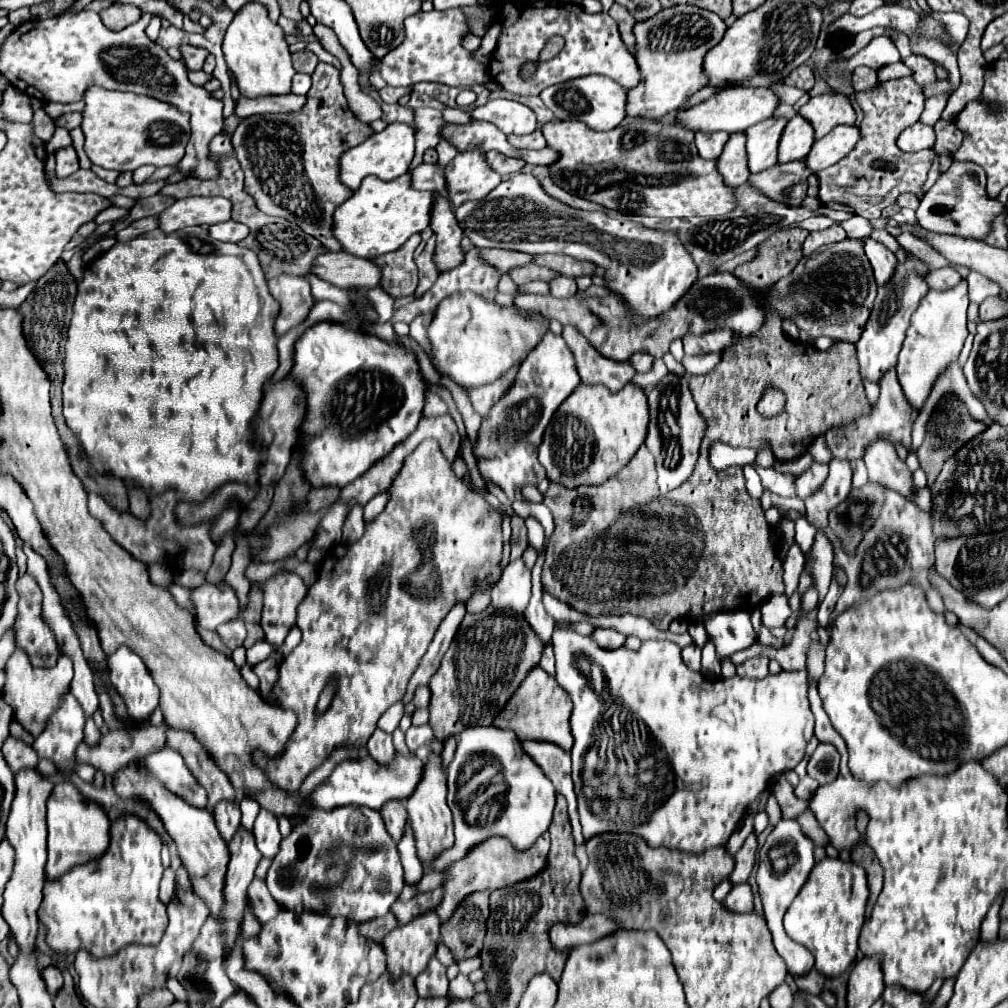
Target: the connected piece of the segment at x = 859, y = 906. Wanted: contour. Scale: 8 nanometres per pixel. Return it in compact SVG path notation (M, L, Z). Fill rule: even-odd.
M825 858L815 864L809 880L785 912L787 934L815 956L815 970L829 978L841 976L857 958L857 940L865 920L869 888L865 870L853 862Z

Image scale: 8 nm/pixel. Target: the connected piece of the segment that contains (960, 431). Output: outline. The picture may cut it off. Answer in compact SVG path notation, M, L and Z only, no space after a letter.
M955 398L943 400L943 402L939 404L939 408L935 410L935 414L933 414L929 426L927 426L927 438L925 438L923 446L919 446L917 452L915 452L917 458L919 458L919 462L921 462L921 468L927 472L929 484L935 482L935 478L937 478L937 474L939 474L943 462L945 462L951 454L955 454L955 452L959 450L959 446L963 446L967 440L971 440L973 436L977 436L977 434L983 432L985 428L987 428L987 424L973 420L973 418L969 416L967 408L965 408L959 400L955 400Z

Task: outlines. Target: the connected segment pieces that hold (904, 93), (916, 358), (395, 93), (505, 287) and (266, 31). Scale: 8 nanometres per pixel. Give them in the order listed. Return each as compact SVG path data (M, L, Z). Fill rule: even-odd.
M913 78L887 80L887 82L879 82L879 86L875 86L875 90L855 92L855 100L863 110L863 122L859 126L861 138L855 144L855 150L851 150L851 154L847 154L847 158L839 160L835 166L829 166L827 170L817 172L817 176L819 176L819 200L831 210L845 210L845 212L851 212L851 214L859 214L859 202L861 202L859 198L867 200L867 198L877 196L877 198L883 198L883 200L887 200L887 198L895 200L903 192L915 192L921 198L923 196L921 186L927 178L927 172L929 172L929 166L931 166L935 152L933 150L921 150L921 152L915 152L915 154L907 154L907 152L901 152L895 144L897 136L907 126L913 126L923 112L925 96L923 96L921 86L915 84Z
M963 280L959 286L945 292L929 290L923 302L919 302L919 310L915 310L911 316L911 326L899 352L897 376L909 404L917 410L923 408L935 382L953 362L957 362L961 354L963 342L967 338L967 304L967 282Z
M387 86L387 88L381 88L381 90L379 90L379 94L381 94L381 98L383 98L385 102L395 104L401 96L411 94L411 88L391 88L391 86Z
M505 274L505 278L501 278L501 282L499 282L499 292L503 292L503 294L511 294L513 298L521 294L521 290L519 290L519 286L517 286L515 282L511 282L511 278L509 278L509 274Z
M247 2L241 6L223 40L223 52L227 66L237 78L237 86L243 96L257 98L267 94L287 94L291 88L291 78L295 74L291 66L291 52L285 40L283 28L267 16L267 8L259 2Z

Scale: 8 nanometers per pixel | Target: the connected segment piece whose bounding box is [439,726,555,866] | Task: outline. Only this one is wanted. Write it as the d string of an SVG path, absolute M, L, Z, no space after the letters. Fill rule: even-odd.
M473 726L467 728L459 734L457 740L457 752L453 762L449 764L449 768L461 768L463 762L473 754L473 752L485 752L491 754L499 760L501 764L501 772L505 776L505 784L507 784L507 792L505 792L505 808L499 814L499 818L493 820L493 824L483 826L483 822L469 822L463 818L463 810L457 804L457 794L449 794L447 802L449 808L453 812L453 822L455 822L455 846L447 852L441 854L441 864L449 864L453 860L459 860L465 856L467 850L471 850L471 846L483 842L489 836L503 836L507 838L517 850L527 850L535 844L535 840L547 832L549 824L551 824L551 814L553 814L553 806L555 806L555 788L551 784L551 780L543 774L543 770L533 762L533 758L529 758L529 754L523 750L521 740L515 736L513 730L507 728L495 728L495 726Z

